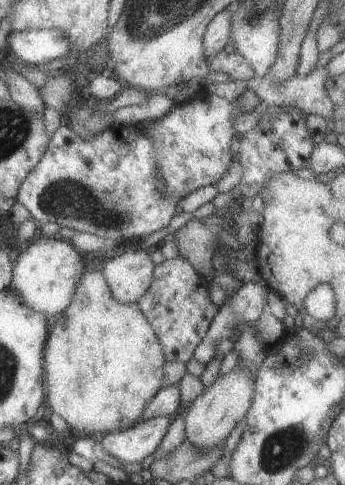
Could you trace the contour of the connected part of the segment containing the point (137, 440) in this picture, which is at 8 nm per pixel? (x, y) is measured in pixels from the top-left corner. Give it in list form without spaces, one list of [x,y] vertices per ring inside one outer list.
[[[175,416],[155,417],[137,427],[109,433],[102,440],[105,450],[122,463],[145,462],[156,454],[170,431]]]

